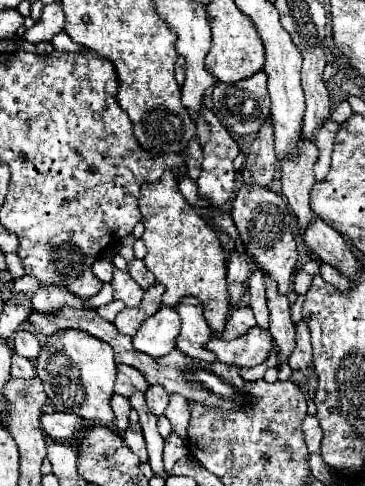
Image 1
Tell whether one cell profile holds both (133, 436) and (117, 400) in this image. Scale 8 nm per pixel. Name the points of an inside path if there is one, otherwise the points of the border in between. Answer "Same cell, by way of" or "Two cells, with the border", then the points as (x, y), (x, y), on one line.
Two cells, with the border (122, 434), (127, 430), (127, 427), (129, 426), (129, 413), (131, 409)

